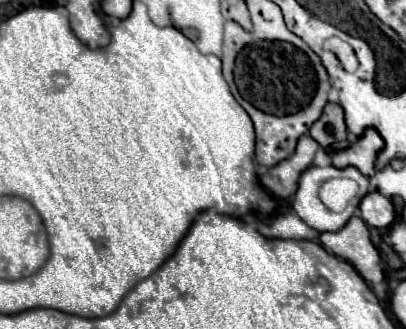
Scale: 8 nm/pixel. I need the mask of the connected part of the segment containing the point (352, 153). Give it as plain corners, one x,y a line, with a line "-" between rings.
368,130
368,134
364,134
364,138
360,138
356,144
348,146
348,150
340,150
340,154
332,154
332,160
336,168
356,166
364,176
374,176
376,160
382,148
384,148
384,140
380,138
380,134
376,134
376,130

